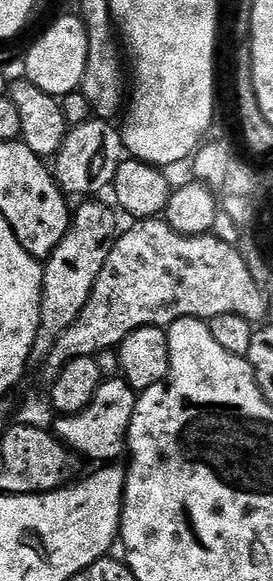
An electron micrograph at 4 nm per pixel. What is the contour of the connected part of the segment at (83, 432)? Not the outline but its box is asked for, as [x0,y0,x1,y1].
[55,378,138,462]

